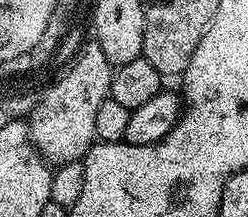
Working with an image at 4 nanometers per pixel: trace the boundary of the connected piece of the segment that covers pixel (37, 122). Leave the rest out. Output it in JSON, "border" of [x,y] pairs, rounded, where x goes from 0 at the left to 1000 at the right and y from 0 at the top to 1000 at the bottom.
{"border":[[[355,194],[339,221],[331,212],[319,249],[327,267],[286,346],[169,465],[153,507],[117,530],[129,659],[206,765],[274,756],[347,719],[371,664],[387,659],[391,507],[407,470],[423,470],[448,438],[456,304],[423,267],[407,212]]]}

